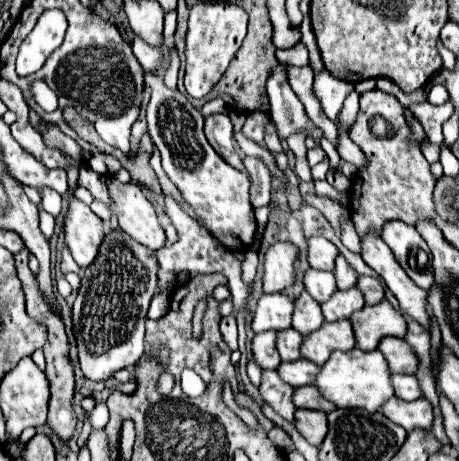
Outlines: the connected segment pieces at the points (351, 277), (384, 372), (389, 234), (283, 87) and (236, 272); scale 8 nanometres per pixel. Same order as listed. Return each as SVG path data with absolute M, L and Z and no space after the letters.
M339 254L337 260L335 260L335 280L337 280L337 288L339 290L347 290L347 288L353 288L355 282L357 282L357 272L347 264L347 260Z
M353 348L349 352L333 352L329 360L319 366L319 372L315 376L315 388L337 408L363 408L367 412L377 412L381 404L393 396L389 370L379 350L363 352L359 348Z
M389 222L381 234L383 242L393 250L397 262L407 272L407 276L423 290L433 286L433 266L431 252L425 244L423 236L415 230L415 226L407 226L401 222Z
M279 64L277 72L273 72L273 76L269 78L267 96L271 102L269 116L271 116L271 122L277 130L277 136L281 140L285 140L295 130L305 130L305 134L321 140L323 132L309 122L301 100L287 84L287 78L283 74L283 64Z
M165 196L165 214L171 218L177 234L179 234L179 240L171 246L163 246L161 250L157 250L157 262L159 262L159 268L161 270L167 270L167 272L189 272L191 276L195 274L213 274L213 272L219 272L223 274L229 282L229 290L231 290L231 302L233 302L233 308L235 308L235 314L247 304L249 300L249 294L251 294L251 284L247 284L241 276L241 262L231 254L231 252L221 252L221 248L217 248L217 244L213 244L213 238L209 236L209 232L205 232L203 226L197 224L195 218L191 218L183 206L171 198L171 196Z

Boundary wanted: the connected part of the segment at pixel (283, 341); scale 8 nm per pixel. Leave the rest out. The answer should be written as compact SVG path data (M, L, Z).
M293 328L277 332L277 350L279 350L279 356L283 362L291 362L291 360L301 358L301 354L299 354L301 340L303 340L303 336Z

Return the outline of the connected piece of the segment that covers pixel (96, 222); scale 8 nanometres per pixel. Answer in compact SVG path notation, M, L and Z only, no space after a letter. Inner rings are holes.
M71 202L65 218L65 242L81 268L93 264L99 254L99 246L105 238L103 220L91 212L83 202Z

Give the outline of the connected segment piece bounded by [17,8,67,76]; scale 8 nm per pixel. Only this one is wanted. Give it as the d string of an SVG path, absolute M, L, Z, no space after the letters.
M57 8L45 10L39 16L33 32L21 44L17 56L17 74L29 76L37 72L45 64L49 54L61 46L65 30L67 30L65 14Z

